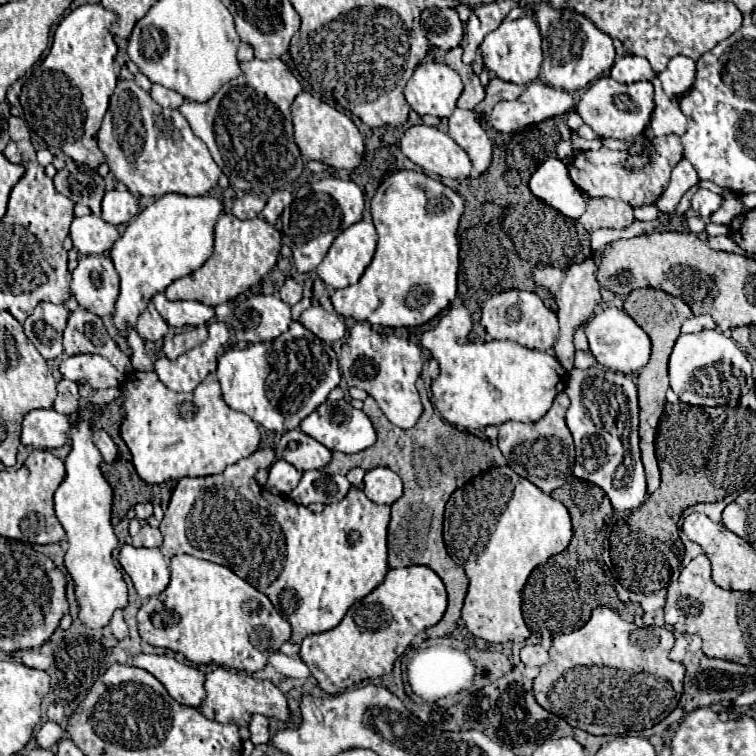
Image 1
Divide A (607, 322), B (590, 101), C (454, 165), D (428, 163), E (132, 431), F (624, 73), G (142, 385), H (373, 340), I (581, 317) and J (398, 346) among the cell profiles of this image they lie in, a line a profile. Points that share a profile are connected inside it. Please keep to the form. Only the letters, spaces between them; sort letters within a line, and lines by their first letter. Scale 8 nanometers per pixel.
A
B
C D
E G
F
H J
I

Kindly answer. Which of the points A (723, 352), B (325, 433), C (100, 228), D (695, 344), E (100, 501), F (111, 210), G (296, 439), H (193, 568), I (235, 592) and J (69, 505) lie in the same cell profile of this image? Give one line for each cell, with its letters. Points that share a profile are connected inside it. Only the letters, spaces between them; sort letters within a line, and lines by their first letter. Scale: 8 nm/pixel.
A D
B
C
E J
F
G
H I

